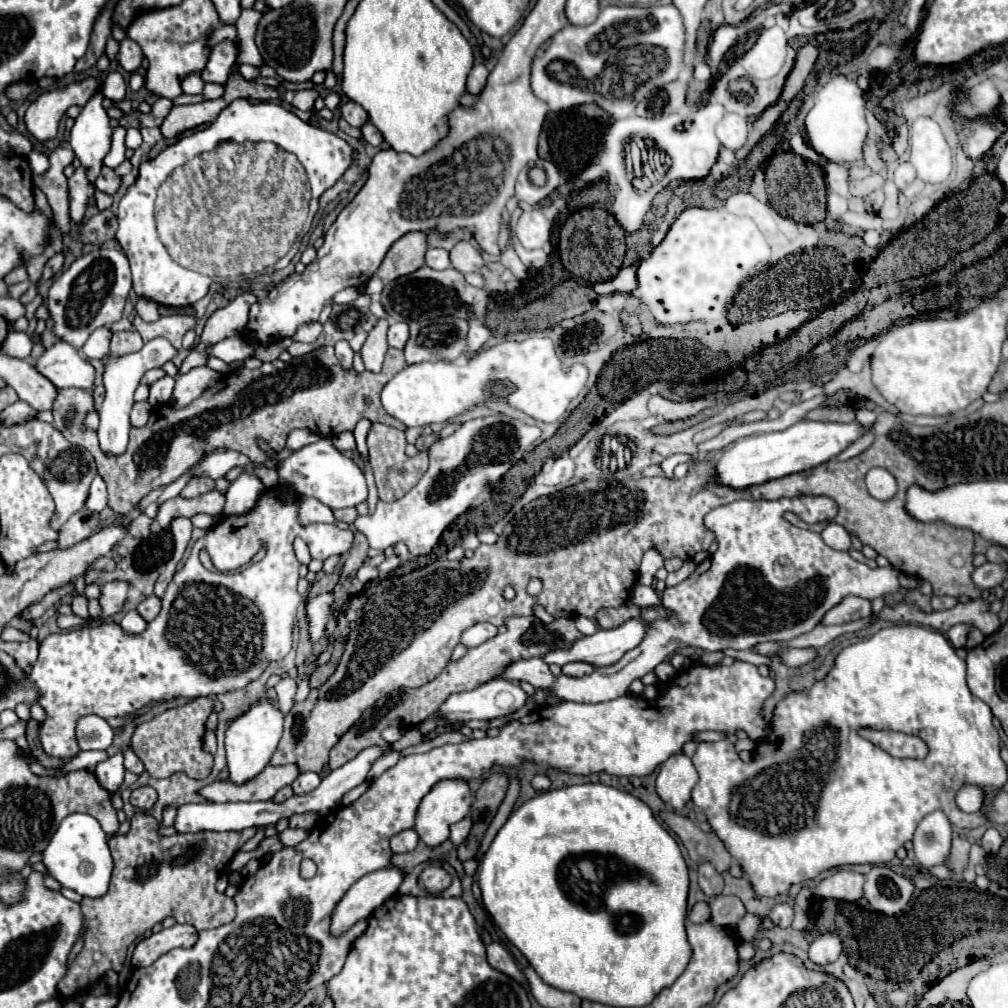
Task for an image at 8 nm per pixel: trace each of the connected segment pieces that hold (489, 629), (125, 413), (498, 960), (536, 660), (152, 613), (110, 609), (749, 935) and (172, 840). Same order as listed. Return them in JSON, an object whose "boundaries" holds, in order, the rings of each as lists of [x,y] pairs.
{"boundaries":[[[[477,623],[477,625],[473,625],[473,627],[463,631],[461,645],[465,645],[467,649],[473,649],[473,647],[479,647],[481,643],[489,641],[495,635],[497,635],[497,627],[495,625],[491,625],[491,623]]],[[[153,339],[144,344],[141,351],[135,351],[135,353],[129,353],[129,355],[119,355],[119,357],[107,357],[105,361],[105,371],[103,371],[103,385],[107,389],[107,395],[105,395],[105,401],[101,405],[101,411],[99,411],[99,443],[101,443],[101,449],[109,455],[121,455],[127,447],[127,441],[129,441],[129,429],[131,429],[131,423],[129,423],[129,411],[133,407],[133,393],[135,389],[139,387],[141,383],[141,377],[153,369],[153,367],[163,367],[167,361],[171,361],[175,357],[175,349],[173,345],[167,341],[167,339]]],[[[491,943],[491,945],[487,945],[487,959],[489,959],[489,963],[491,963],[497,971],[509,975],[509,977],[515,979],[517,983],[525,983],[525,989],[529,991],[529,983],[527,983],[525,975],[519,971],[519,967],[515,965],[511,953],[509,953],[501,943]]],[[[790,498],[741,499],[713,509],[705,517],[705,525],[717,535],[719,549],[713,555],[709,555],[701,565],[697,565],[697,569],[683,583],[675,587],[667,587],[663,591],[663,607],[675,611],[675,615],[669,619],[655,619],[641,645],[635,647],[633,651],[627,651],[621,657],[621,661],[615,663],[613,667],[595,669],[591,675],[579,679],[567,675],[553,677],[549,665],[541,657],[533,657],[533,659],[519,659],[517,663],[509,663],[509,667],[505,667],[505,671],[501,671],[497,679],[527,681],[533,687],[549,687],[553,689],[553,695],[575,703],[611,701],[621,695],[627,695],[629,685],[635,679],[641,679],[645,673],[653,671],[661,661],[665,661],[667,655],[675,653],[681,647],[689,645],[705,651],[723,651],[723,649],[751,649],[753,645],[765,641],[789,641],[797,635],[815,629],[821,623],[823,615],[831,607],[841,603],[841,599],[845,599],[847,595],[857,595],[873,601],[877,597],[893,595],[899,591],[899,571],[893,569],[891,565],[869,569],[867,565],[855,561],[849,553],[827,547],[819,533],[799,529],[787,523],[783,519],[785,509],[781,509],[781,503],[787,499]]],[[[155,595],[147,597],[145,601],[141,601],[141,603],[137,605],[137,613],[139,613],[147,623],[153,621],[153,619],[159,615],[159,611],[161,611],[161,601],[159,601]]],[[[111,581],[103,585],[103,593],[101,593],[101,607],[103,607],[103,617],[115,615],[123,609],[123,603],[127,601],[127,591],[129,591],[129,583],[125,581]]],[[[745,915],[741,919],[741,923],[737,923],[737,929],[739,929],[739,935],[743,941],[753,941],[753,935],[757,931],[757,917],[755,915]]],[[[135,813],[129,833],[115,834],[108,840],[115,861],[109,891],[101,899],[85,897],[81,901],[87,929],[85,947],[61,979],[57,987],[59,995],[69,999],[79,989],[87,989],[91,981],[99,981],[109,969],[121,971],[129,945],[139,941],[145,931],[153,929],[165,917],[175,917],[179,923],[193,925],[197,931],[231,923],[236,916],[236,905],[227,895],[217,893],[215,881],[241,845],[255,833],[257,829],[249,827],[245,831],[175,833],[163,837],[159,835],[159,823],[151,815]]]]}

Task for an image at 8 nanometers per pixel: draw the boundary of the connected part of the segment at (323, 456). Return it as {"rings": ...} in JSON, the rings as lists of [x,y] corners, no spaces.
{"rings":[[[321,437],[317,443],[305,445],[299,451],[293,451],[283,465],[277,469],[279,481],[289,485],[297,495],[315,497],[331,509],[355,507],[367,501],[367,485],[361,467],[347,455],[343,455],[329,437]]]}

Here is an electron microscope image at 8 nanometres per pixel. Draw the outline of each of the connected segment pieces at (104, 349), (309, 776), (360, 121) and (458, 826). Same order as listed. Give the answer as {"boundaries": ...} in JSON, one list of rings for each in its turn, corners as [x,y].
{"boundaries":[[[[99,327],[89,335],[81,351],[87,359],[105,359],[109,355],[109,343],[111,343],[109,327]]],[[[301,773],[293,783],[291,783],[291,789],[293,789],[293,795],[307,795],[311,793],[313,789],[317,789],[317,785],[321,783],[321,777],[317,773]]],[[[349,101],[347,105],[341,105],[341,113],[343,119],[347,119],[347,123],[351,123],[353,127],[363,127],[365,123],[369,123],[369,115],[359,103]]],[[[465,817],[465,819],[461,819],[459,823],[453,823],[453,825],[451,825],[449,841],[451,841],[453,845],[461,845],[461,843],[467,839],[469,831],[471,831],[471,817]]]]}

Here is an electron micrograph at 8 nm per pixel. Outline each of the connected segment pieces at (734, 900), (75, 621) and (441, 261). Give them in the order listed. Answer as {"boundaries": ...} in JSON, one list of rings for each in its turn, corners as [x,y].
{"boundaries":[[[[717,895],[711,899],[711,923],[719,927],[735,925],[745,915],[745,905],[735,895]]],[[[59,615],[57,617],[57,625],[61,627],[61,629],[73,629],[73,627],[79,627],[79,625],[83,625],[83,621],[77,617],[77,615]]],[[[427,249],[425,265],[429,265],[431,269],[447,269],[451,265],[449,251],[445,251],[445,249]]]]}

